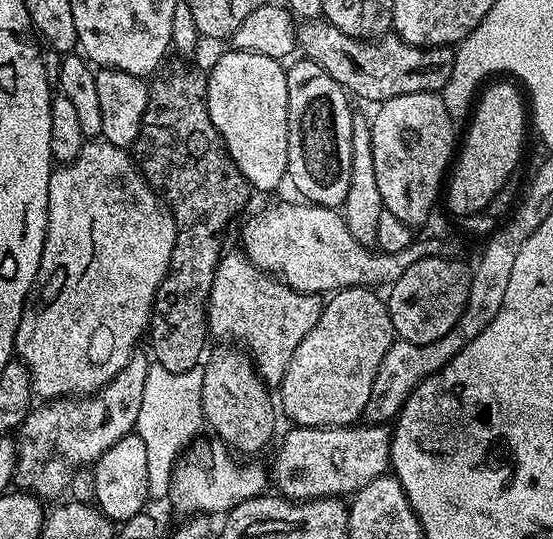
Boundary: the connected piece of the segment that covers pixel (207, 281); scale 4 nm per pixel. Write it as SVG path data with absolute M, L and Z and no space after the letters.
M173 64L152 77L149 84L147 110L143 114L141 129L133 143L131 155L145 181L153 187L173 213L177 244L171 250L171 262L163 282L153 299L153 313L149 316L147 344L153 347L152 359L171 374L183 374L198 367L206 355L205 340L209 335L209 295L215 282L217 263L223 255L223 247L217 235L240 214L249 200L251 189L247 178L235 166L223 138L211 122L209 113L209 81L204 71L188 68L185 64Z

